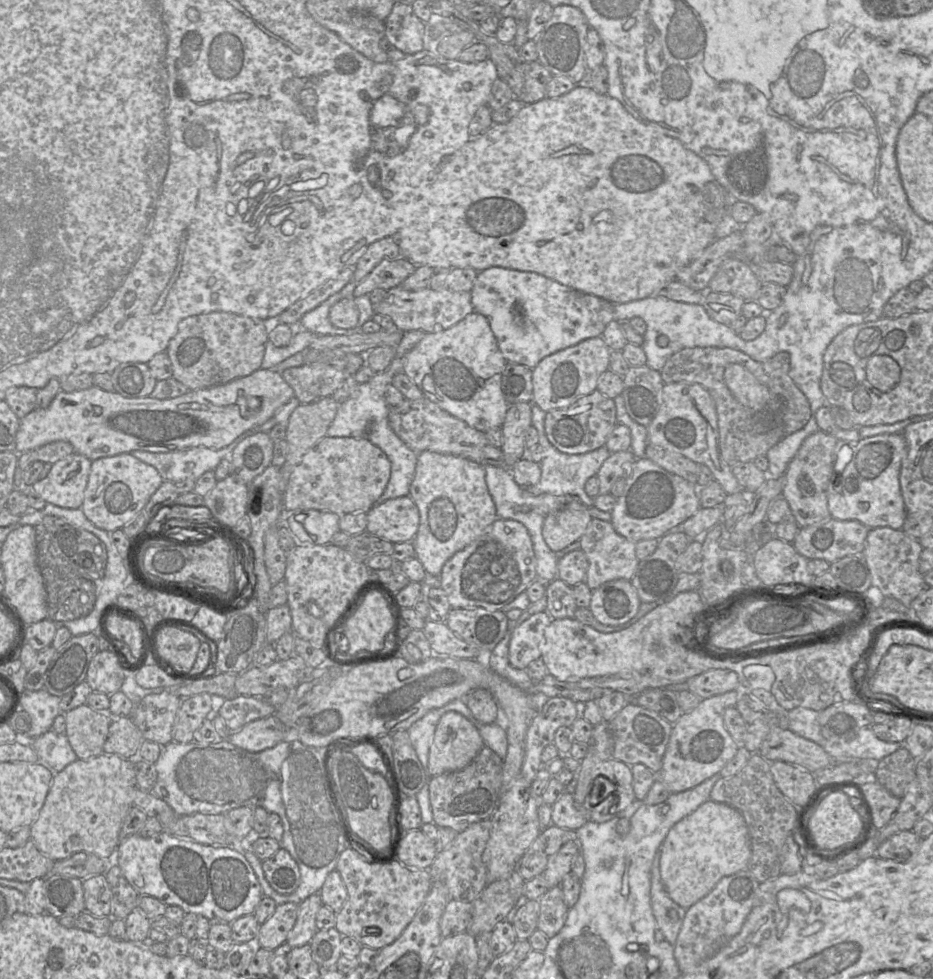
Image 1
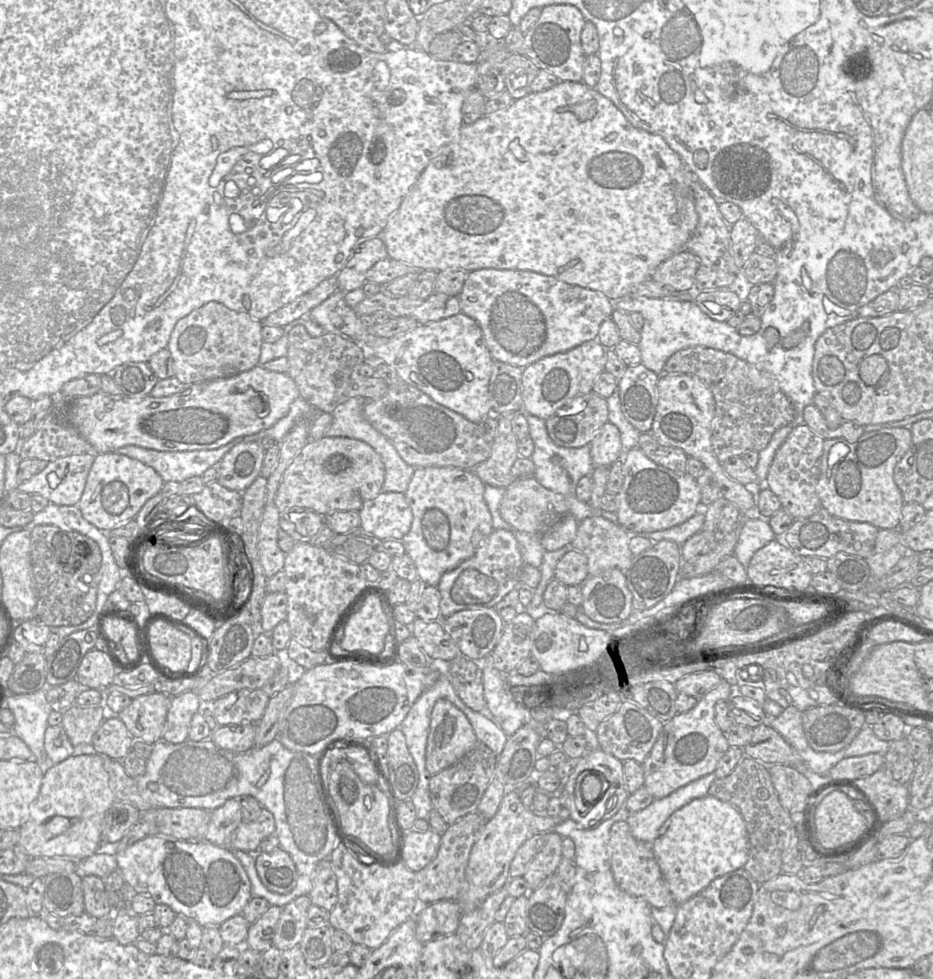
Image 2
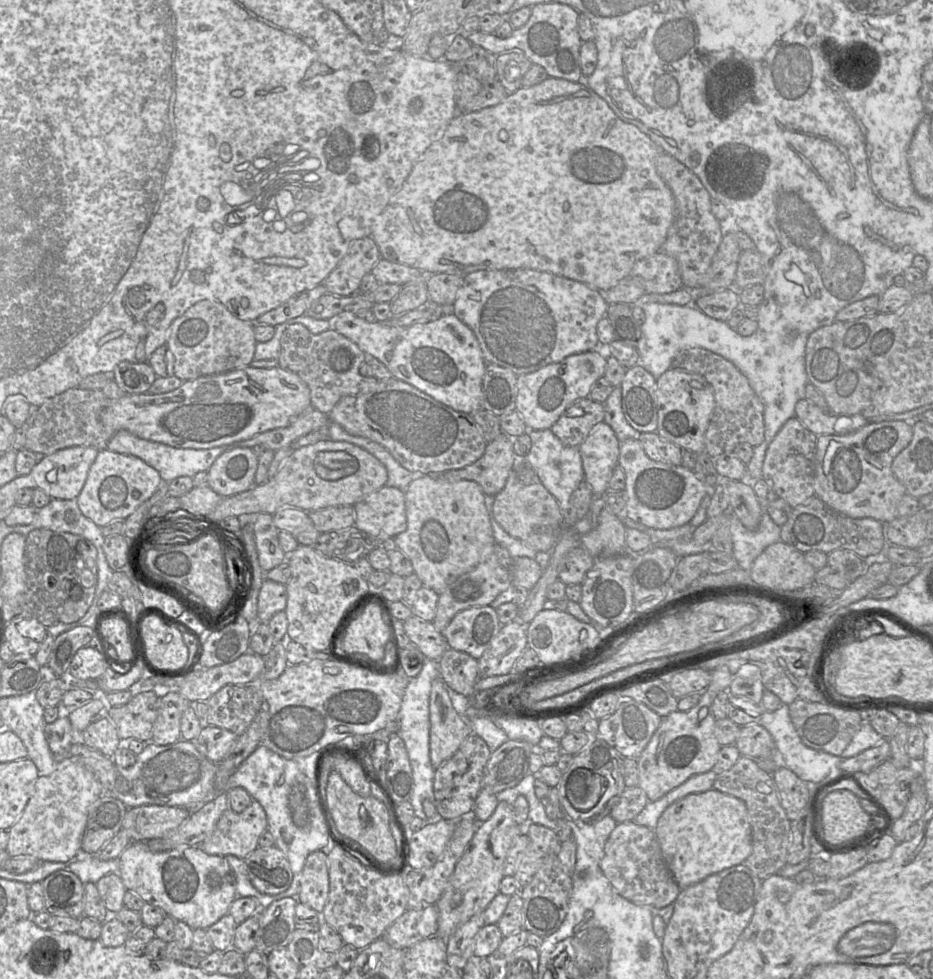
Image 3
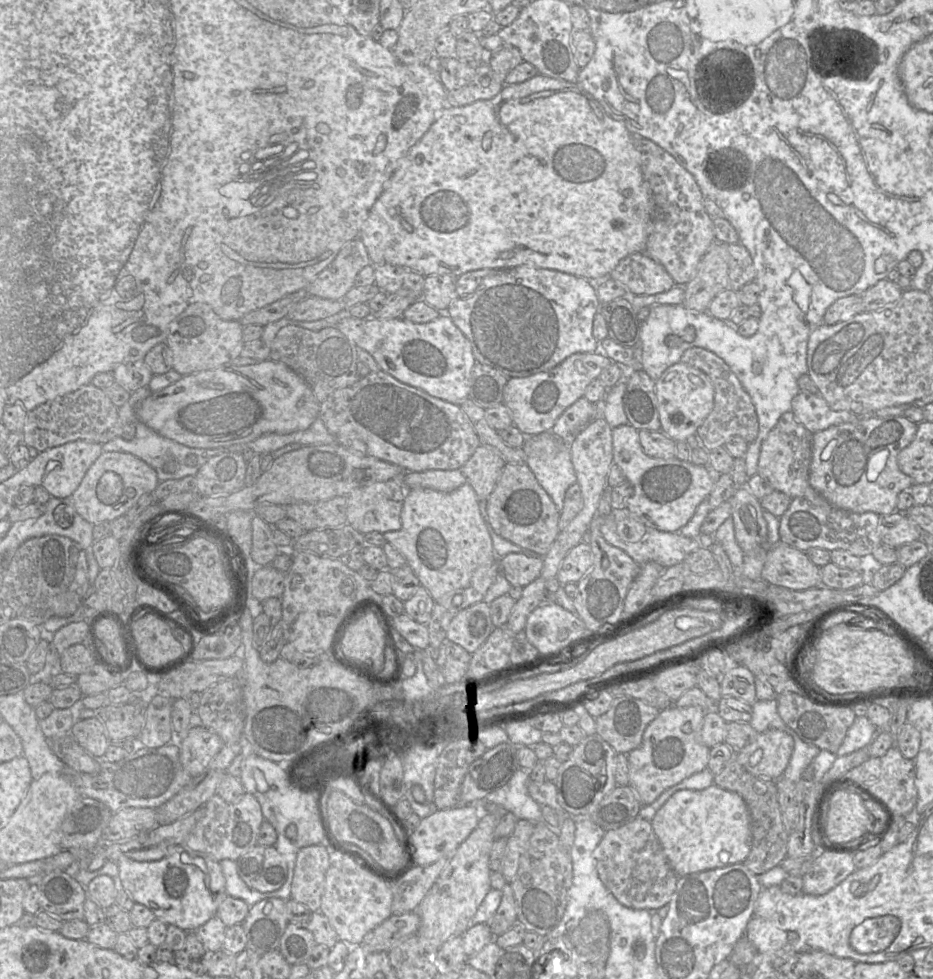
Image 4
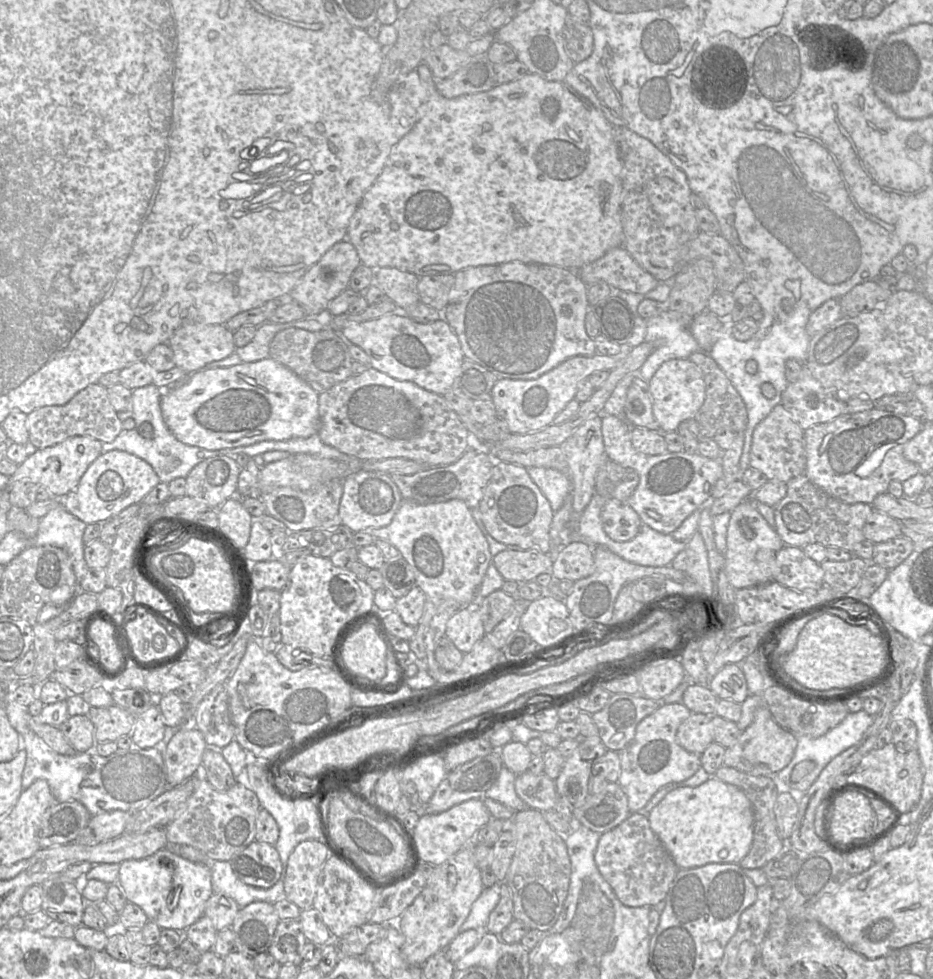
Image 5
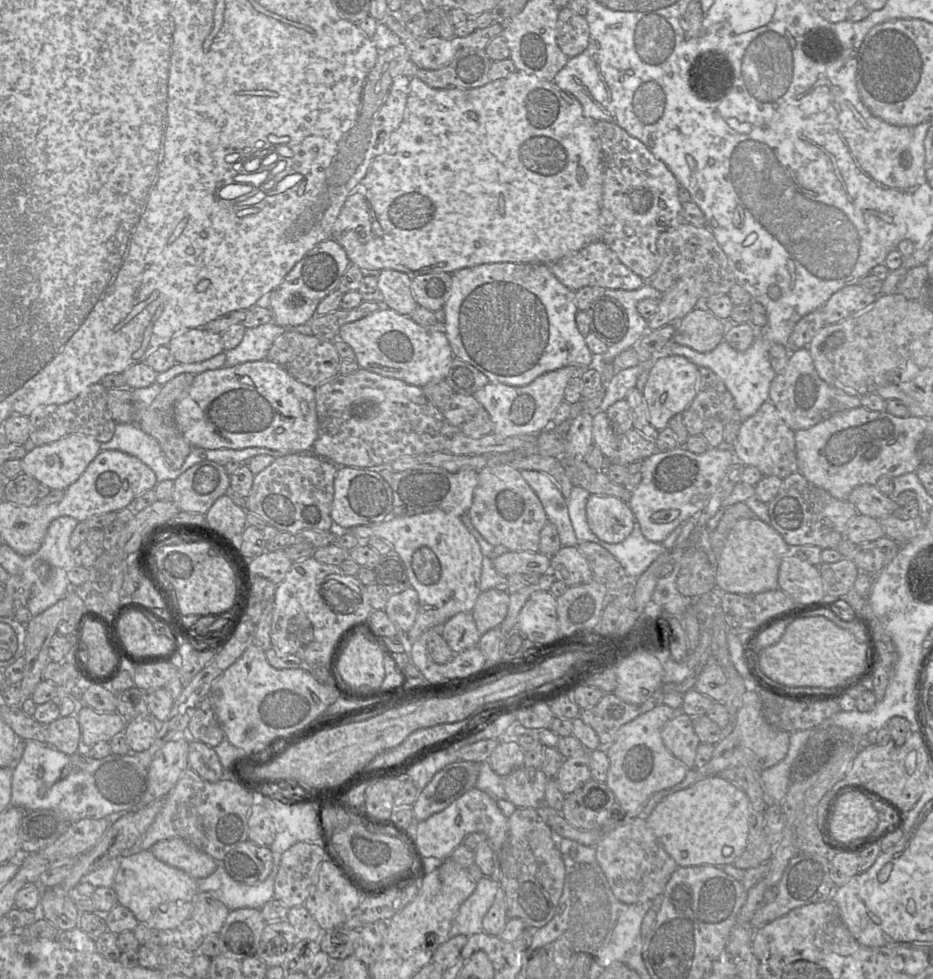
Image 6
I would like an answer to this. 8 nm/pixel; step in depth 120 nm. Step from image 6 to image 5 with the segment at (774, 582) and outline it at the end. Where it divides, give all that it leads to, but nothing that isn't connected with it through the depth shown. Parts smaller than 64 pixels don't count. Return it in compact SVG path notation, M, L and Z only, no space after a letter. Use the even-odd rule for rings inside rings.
M743 501L731 512L727 531L727 548L725 551L725 573L735 589L743 589L769 581L774 581L774 562L778 551L784 546L776 529L772 528L750 501Z

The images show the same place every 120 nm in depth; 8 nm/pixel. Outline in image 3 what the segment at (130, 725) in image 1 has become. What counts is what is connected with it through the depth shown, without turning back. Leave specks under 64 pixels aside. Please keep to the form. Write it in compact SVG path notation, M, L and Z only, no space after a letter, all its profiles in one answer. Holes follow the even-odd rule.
M109 718L92 721L82 732L82 739L83 744L109 757L122 746L122 739Z

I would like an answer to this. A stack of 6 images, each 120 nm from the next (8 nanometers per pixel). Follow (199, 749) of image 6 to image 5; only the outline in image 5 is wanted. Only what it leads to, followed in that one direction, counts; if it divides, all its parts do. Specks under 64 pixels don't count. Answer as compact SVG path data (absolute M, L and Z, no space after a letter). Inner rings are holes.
M207 747L203 753L200 772L215 790L226 792L237 782L221 750Z

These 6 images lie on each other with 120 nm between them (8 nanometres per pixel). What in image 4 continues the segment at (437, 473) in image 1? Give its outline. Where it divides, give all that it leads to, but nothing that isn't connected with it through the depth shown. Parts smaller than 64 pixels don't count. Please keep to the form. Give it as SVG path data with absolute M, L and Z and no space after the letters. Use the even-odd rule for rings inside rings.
M467 483L451 492L429 488L406 489L400 530L382 533L386 542L404 556L406 564L434 601L466 587L479 567L498 559L481 516L479 502L474 489Z

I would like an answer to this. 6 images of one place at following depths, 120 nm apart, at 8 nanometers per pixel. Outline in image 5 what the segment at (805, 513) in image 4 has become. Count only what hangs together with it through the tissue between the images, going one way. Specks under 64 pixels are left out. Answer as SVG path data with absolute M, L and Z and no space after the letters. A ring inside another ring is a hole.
M803 474L787 482L787 493L774 507L774 511L776 531L784 545L803 548L810 543L819 543L825 547L835 546L854 551L856 544L866 540L863 528L874 508L867 503L848 504L838 500Z

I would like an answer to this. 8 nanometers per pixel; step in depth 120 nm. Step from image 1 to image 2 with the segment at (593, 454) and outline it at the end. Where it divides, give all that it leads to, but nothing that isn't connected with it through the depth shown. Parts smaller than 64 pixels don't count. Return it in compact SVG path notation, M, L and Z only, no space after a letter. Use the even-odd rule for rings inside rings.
M526 414L529 424L530 437L534 442L534 452L530 457L535 465L534 477L546 489L563 494L567 500L568 513L572 514L579 523L594 515L595 510L589 503L582 502L576 497L576 485L581 478L591 475L594 470L590 454L590 445L578 448L567 448L556 445L550 438L544 419L532 414ZM558 455L563 458L563 466L555 465L552 457Z

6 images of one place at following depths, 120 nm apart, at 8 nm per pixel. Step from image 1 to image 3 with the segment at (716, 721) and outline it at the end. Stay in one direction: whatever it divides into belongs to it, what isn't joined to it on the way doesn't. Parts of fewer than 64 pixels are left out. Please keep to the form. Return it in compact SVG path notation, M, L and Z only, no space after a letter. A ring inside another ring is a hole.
M727 668L712 671L710 684L701 692L701 699L695 707L688 712L678 710L662 717L659 728L637 759L638 786L646 793L650 802L662 798L690 777L712 770L721 749L714 734L716 719L712 703L720 692L728 691L732 680L733 675Z

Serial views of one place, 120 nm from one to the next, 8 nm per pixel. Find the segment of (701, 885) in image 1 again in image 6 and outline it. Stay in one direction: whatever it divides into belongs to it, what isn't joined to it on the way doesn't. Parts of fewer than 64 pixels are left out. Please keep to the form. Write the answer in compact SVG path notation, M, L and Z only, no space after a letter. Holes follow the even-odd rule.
M715 775L665 797L646 817L646 822L678 867L723 866L733 864L744 852L749 816L750 800L746 793Z

